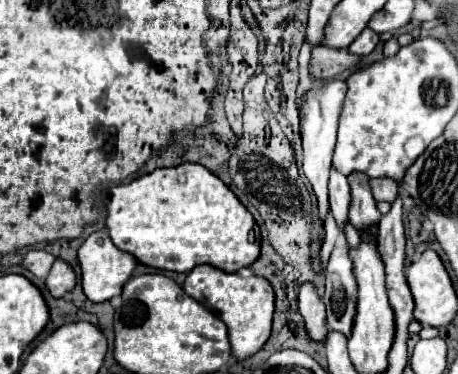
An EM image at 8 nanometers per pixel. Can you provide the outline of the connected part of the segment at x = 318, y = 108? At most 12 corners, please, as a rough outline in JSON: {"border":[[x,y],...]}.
{"border":[[346,83],[312,89],[302,105],[302,171],[326,221],[328,175]]}

